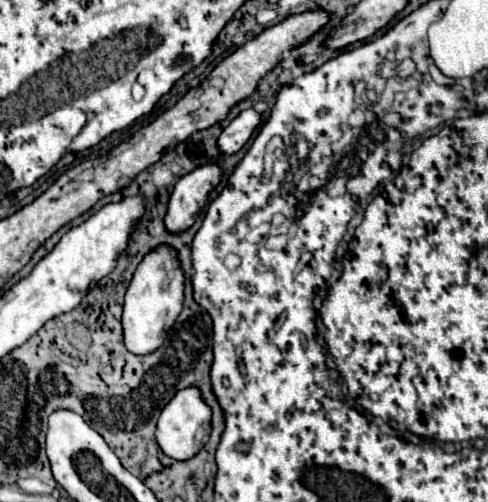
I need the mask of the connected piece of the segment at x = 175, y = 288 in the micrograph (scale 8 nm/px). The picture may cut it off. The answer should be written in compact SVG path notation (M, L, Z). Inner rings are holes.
M167 245L151 251L147 259L137 267L133 281L127 289L123 303L123 337L125 347L133 355L155 353L167 339L167 331L173 327L183 307L183 273L179 261Z

